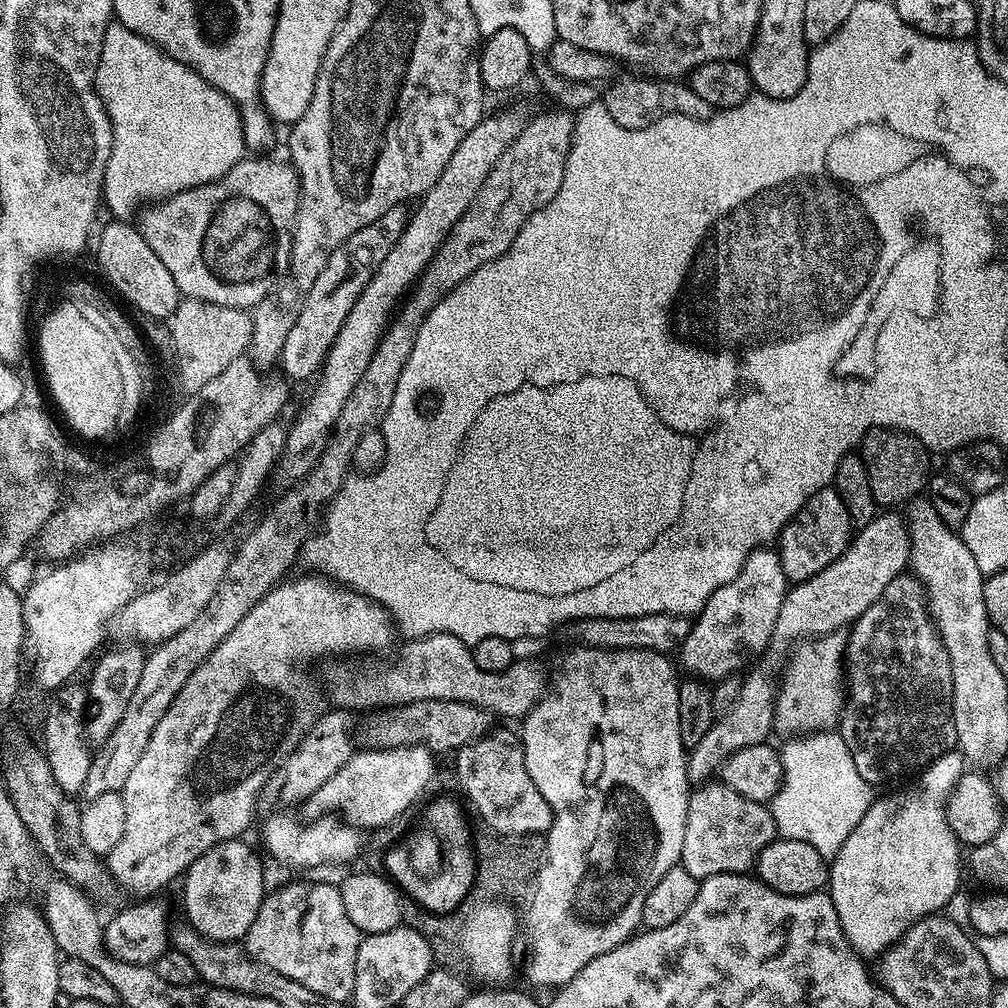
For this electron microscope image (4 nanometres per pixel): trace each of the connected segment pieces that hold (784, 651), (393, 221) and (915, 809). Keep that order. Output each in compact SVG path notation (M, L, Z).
M888 510L885 512L888 512L885 516L884 513L878 514L870 523L863 525L853 535L852 543L849 544L846 551L837 560L830 562L830 566L826 566L826 570L814 574L808 580L793 583L789 587L788 593L784 596L784 601L782 602L782 610L778 610L778 622L774 626L771 645L763 657L763 660L765 659L764 668L750 673L748 677L746 675L743 677L740 693L736 701L732 703L731 708L710 726L710 730L706 730L706 734L702 734L702 742L691 745L688 752L689 781L707 781L711 777L708 775L711 772L713 775L727 756L742 750L746 746L763 744L769 739L768 735L773 735L774 721L772 715L776 709L776 690L778 684L774 676L772 680L772 672L777 671L776 673L779 673L785 667L786 657L793 647L793 645L791 646L792 636L808 636L804 638L828 636L832 632L841 631L845 626L855 624L856 619L883 594L886 586L890 586L890 582L894 578L901 576L905 569L909 567L908 559L910 558L910 542L912 541L909 525L901 513L901 517L896 513L899 511Z
M395 204L390 210L386 210L386 214L382 214L380 220L369 224L360 232L355 232L345 244L328 255L326 266L322 266L318 278L314 278L310 290L304 293L294 326L290 334L286 334L284 348L280 351L284 372L290 379L302 380L321 367L346 314L350 314L376 265L382 262L385 254L392 249L392 244L404 233L410 215L409 209L406 209L404 204Z
M953 750L950 752L943 752L937 760L933 760L927 768L923 769L915 777L916 784L912 784L909 788L900 788L897 792L892 792L889 796L877 795L873 799L872 804L866 810L866 814L862 814L862 818L858 822L858 826L854 826L852 833L846 838L846 842L842 842L842 850L838 850L838 854L831 857L830 860L830 875L826 885L827 891L834 902L834 910L838 910L838 922L842 922L842 930L846 934L846 938L850 942L850 946L862 958L879 957L880 953L886 951L891 944L898 938L902 938L902 934L914 922L918 922L923 916L929 914L936 914L941 911L951 901L952 897L957 895L961 889L960 886L960 851L962 845L956 839L956 835L950 830L948 825L948 799L952 796L956 784L960 781L961 776L966 771L966 761L963 752Z

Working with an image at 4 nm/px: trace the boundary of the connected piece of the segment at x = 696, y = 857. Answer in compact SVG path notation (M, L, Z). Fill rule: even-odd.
M723 782L705 783L691 793L686 810L686 838L682 838L680 864L695 880L704 880L723 872L747 873L755 865L760 851L777 839L776 823L767 803L742 798Z

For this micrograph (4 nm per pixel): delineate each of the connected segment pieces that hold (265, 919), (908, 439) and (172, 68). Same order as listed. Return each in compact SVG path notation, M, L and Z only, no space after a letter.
M335 883L316 884L305 892L284 892L281 896L265 895L258 914L242 941L242 948L253 960L262 962L262 966L270 966L270 970L278 970L278 974L286 974L286 978L294 978L294 982L302 982L306 990L314 990L314 994L327 1000L348 1002L351 1001L354 990L354 962L361 939L358 926L354 926L354 922L346 918L339 887Z
M877 428L868 433L858 445L858 455L866 466L870 478L870 490L877 505L905 505L911 498L916 498L925 491L930 479L928 472L929 449L918 438L908 432L897 432L894 428Z
M109 24L102 38L96 93L102 98L112 123L112 153L104 171L102 200L116 215L113 217L128 218L136 200L143 196L163 198L199 184L208 184L225 176L239 160L245 159L244 124L240 121L240 109L235 102L210 86L210 82L190 70L190 66L168 56L144 36L134 34L134 30L125 24Z

